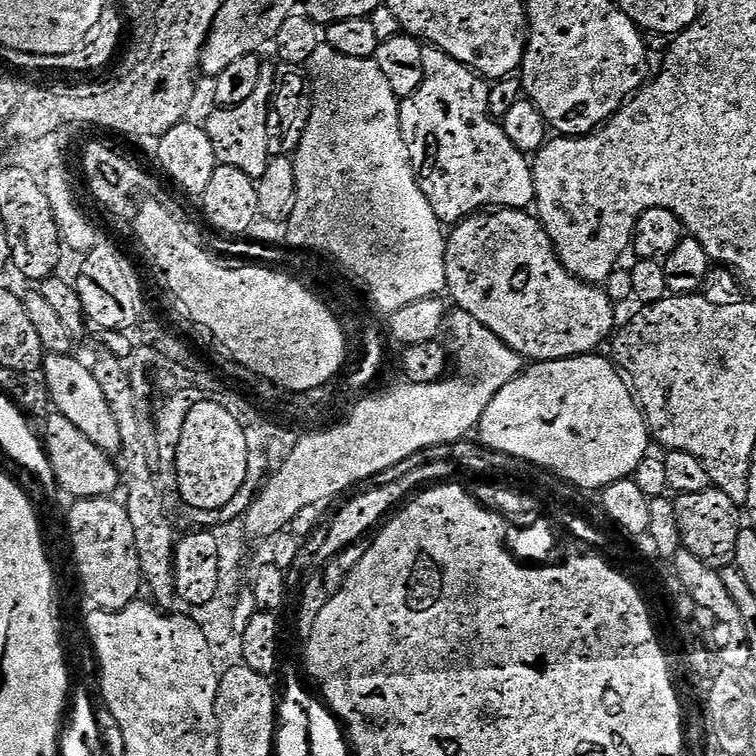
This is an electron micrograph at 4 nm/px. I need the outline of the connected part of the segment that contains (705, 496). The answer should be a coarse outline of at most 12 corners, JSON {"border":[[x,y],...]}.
{"border":[[715,486],[675,497],[683,551],[735,565],[742,508]]}

